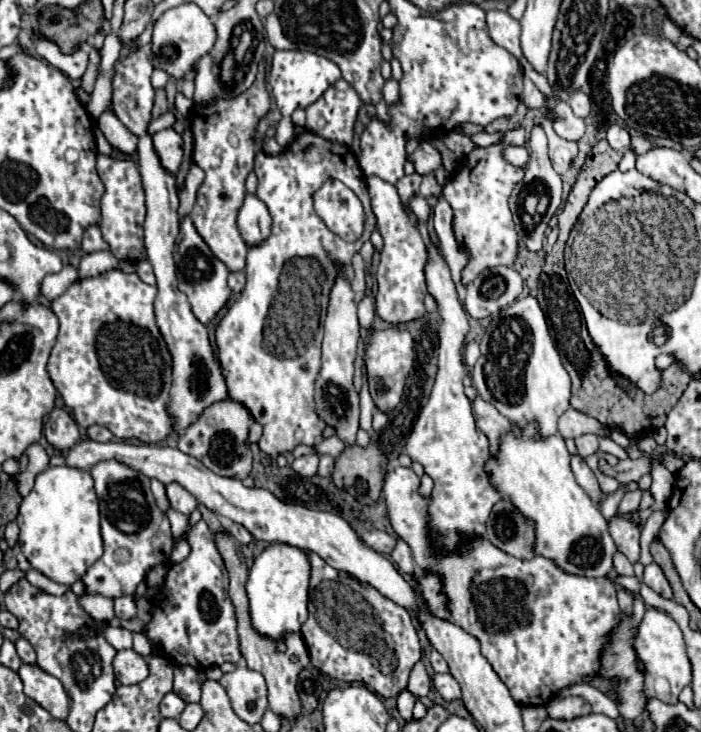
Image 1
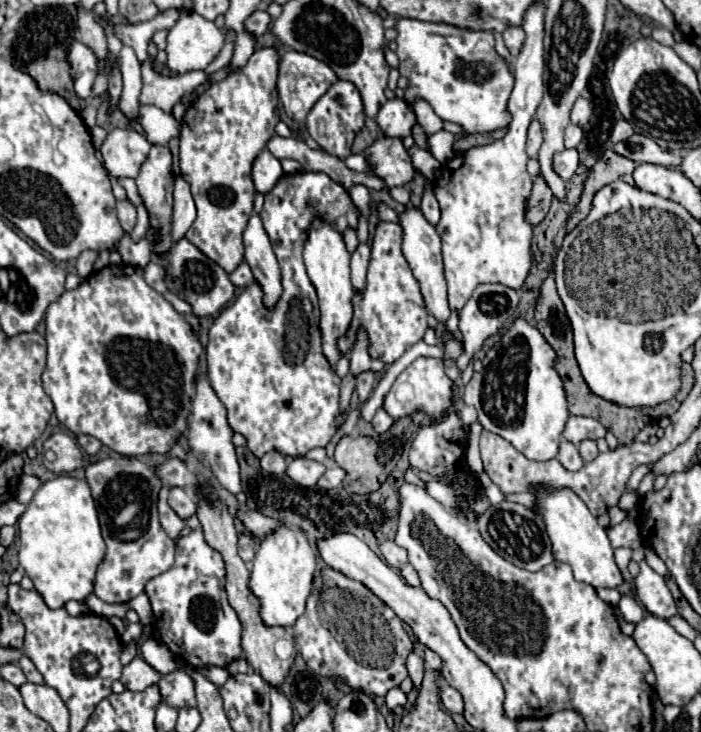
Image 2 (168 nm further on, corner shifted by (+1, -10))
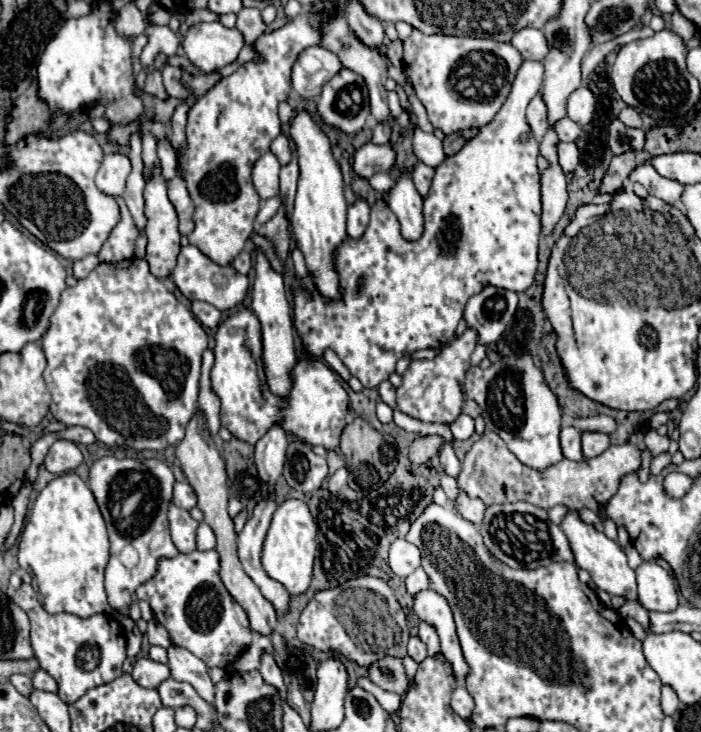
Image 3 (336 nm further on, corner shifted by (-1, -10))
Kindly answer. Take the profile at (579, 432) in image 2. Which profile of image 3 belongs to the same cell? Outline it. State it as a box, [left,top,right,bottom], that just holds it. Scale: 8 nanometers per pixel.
[572,416,616,434]

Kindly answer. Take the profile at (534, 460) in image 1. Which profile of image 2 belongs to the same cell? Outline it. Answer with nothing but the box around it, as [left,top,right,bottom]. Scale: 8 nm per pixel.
[530,484,624,588]

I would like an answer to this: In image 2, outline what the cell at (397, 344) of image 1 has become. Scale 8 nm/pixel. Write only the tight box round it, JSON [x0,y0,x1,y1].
[382,358,452,418]

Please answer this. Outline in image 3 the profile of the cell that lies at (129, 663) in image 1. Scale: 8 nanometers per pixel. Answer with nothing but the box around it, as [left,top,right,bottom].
[132,658,170,688]

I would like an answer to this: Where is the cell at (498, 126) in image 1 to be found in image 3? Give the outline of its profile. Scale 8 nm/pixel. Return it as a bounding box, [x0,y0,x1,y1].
[442,128,478,156]

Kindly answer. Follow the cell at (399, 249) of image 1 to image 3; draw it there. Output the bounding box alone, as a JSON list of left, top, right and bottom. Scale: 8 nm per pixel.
[292,62,544,388]

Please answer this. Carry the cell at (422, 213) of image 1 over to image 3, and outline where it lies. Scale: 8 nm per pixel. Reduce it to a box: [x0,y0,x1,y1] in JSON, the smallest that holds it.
[368,172,394,192]

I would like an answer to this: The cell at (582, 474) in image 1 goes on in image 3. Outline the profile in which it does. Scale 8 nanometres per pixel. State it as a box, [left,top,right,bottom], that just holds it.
[560,426,582,460]

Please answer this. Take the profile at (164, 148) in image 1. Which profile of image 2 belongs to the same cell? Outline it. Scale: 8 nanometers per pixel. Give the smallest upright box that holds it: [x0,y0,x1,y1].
[136,144,172,252]

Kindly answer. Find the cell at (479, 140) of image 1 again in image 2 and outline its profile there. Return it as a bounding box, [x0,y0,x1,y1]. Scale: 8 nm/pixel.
[428,130,456,164]

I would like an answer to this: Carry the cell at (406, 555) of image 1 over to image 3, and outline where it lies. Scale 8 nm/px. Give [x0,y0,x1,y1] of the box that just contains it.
[406,568,430,596]

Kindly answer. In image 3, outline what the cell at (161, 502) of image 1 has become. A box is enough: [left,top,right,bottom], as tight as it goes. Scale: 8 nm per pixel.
[168,504,198,552]

